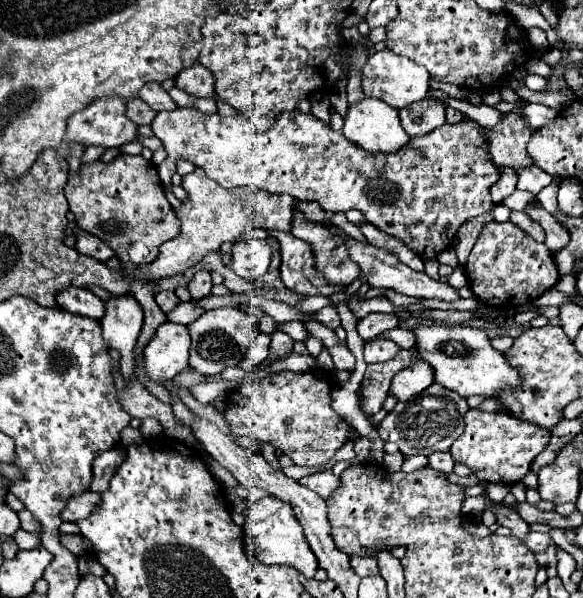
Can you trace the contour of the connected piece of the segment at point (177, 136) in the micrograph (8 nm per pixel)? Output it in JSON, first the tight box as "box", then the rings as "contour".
{"box":[152,109,500,261],"contour":[[[174,109],[158,113],[152,121],[152,131],[168,151],[166,161],[158,165],[158,173],[164,185],[170,185],[176,163],[186,159],[196,167],[202,167],[206,175],[222,187],[256,185],[268,193],[292,195],[296,201],[316,201],[330,213],[346,213],[350,209],[358,209],[364,213],[368,223],[402,239],[414,253],[422,257],[422,261],[436,259],[440,251],[454,243],[456,231],[464,221],[478,217],[494,207],[488,191],[496,179],[500,179],[500,171],[492,163],[488,151],[486,129],[472,119],[464,119],[456,125],[444,123],[426,135],[412,137],[408,147],[404,147],[404,151],[396,151],[396,155],[368,155],[368,151],[352,147],[352,143],[344,139],[342,131],[334,131],[330,123],[316,119],[312,113],[302,113],[300,109],[284,111],[284,115],[276,117],[274,125],[264,133],[250,125],[248,117],[240,113],[232,117],[220,117],[218,113],[206,115],[198,109]]]}

